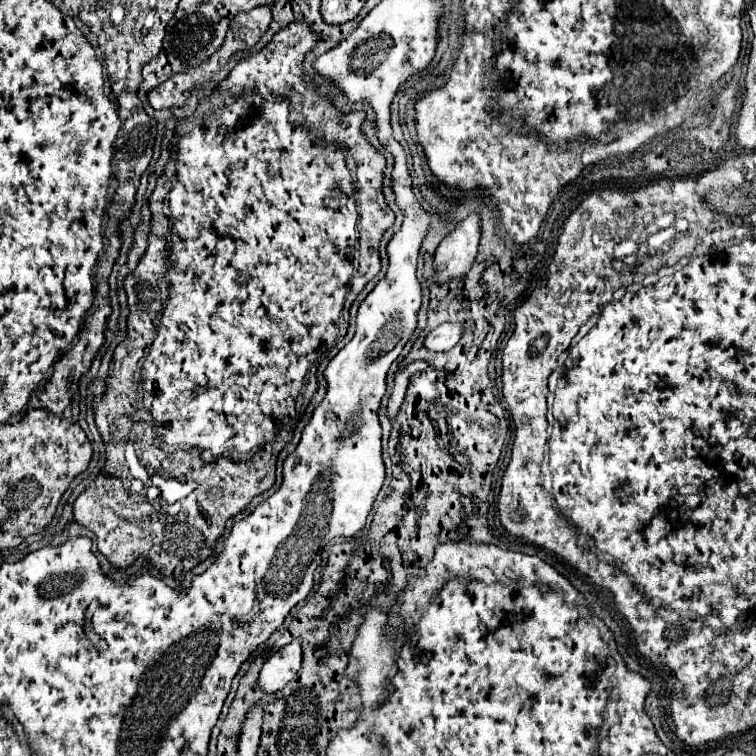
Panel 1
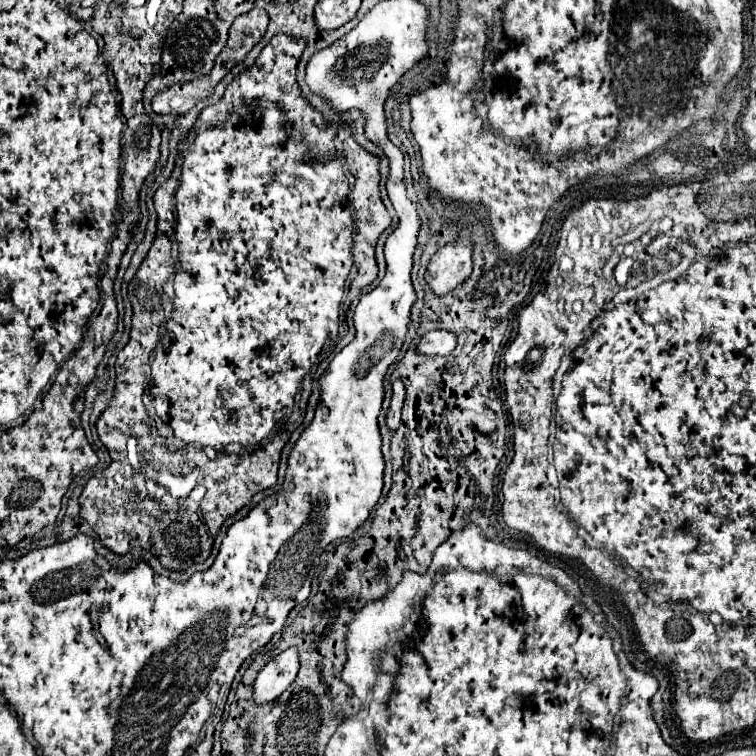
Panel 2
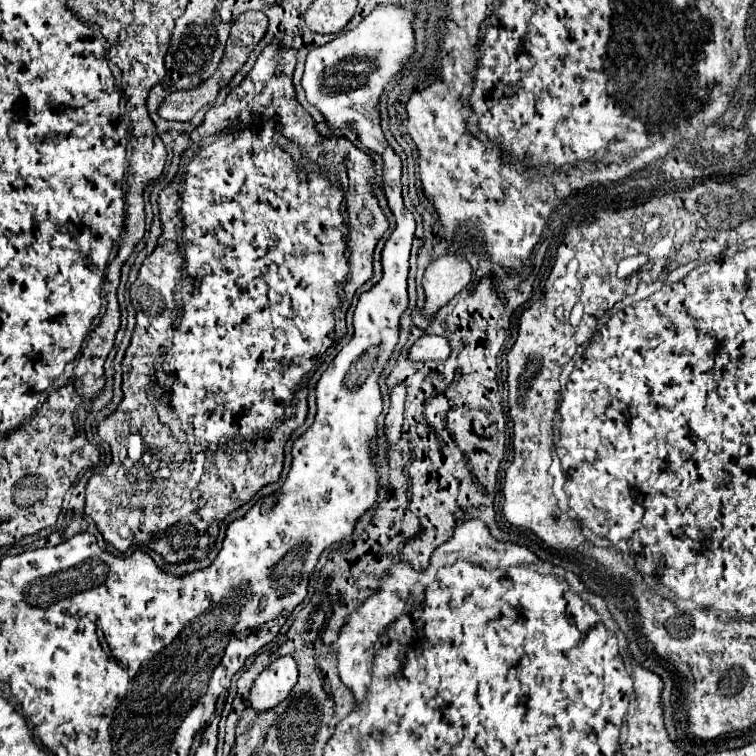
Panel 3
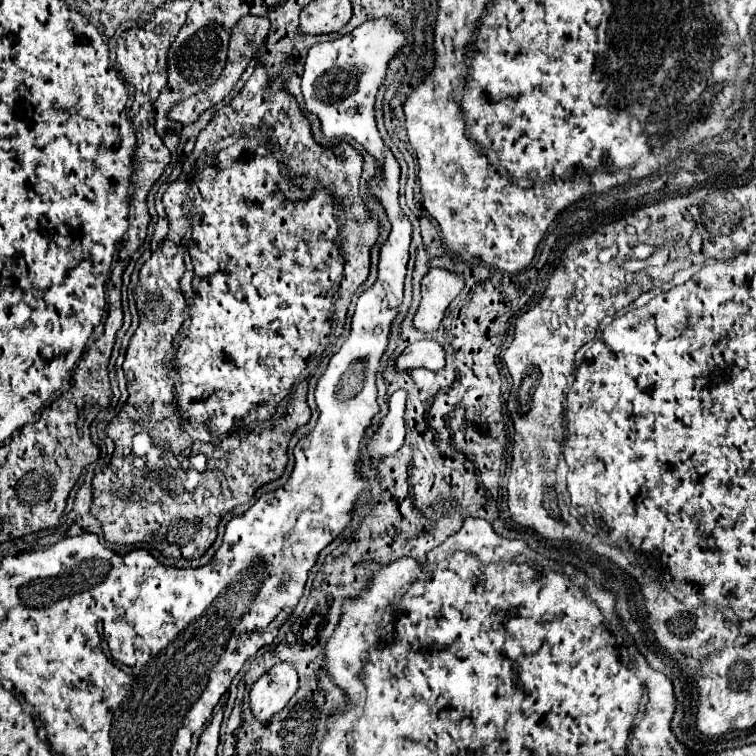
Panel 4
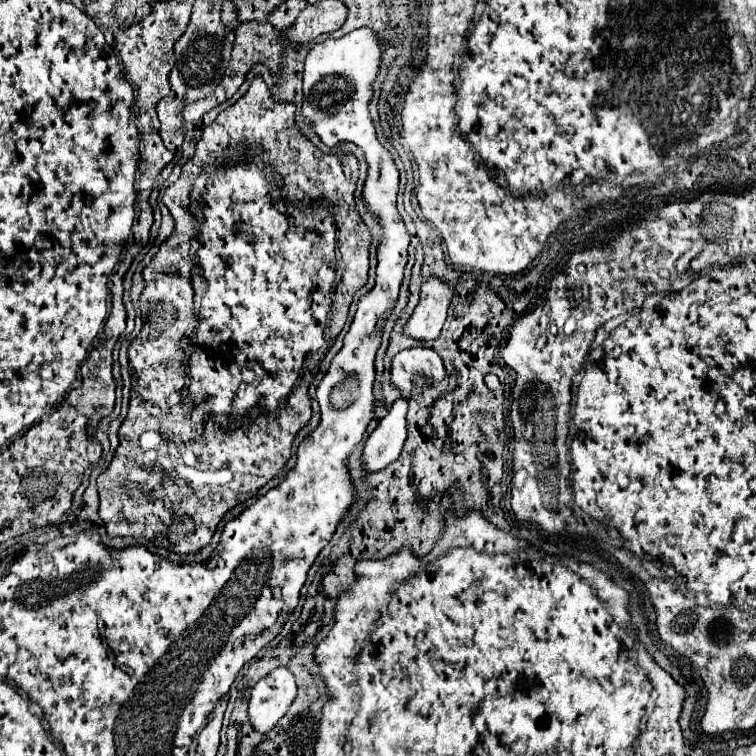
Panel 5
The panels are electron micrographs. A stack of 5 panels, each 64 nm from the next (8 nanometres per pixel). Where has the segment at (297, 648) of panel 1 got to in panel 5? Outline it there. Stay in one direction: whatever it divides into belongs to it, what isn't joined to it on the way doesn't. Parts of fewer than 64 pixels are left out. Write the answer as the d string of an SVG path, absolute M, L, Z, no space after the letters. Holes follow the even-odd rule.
M276 668L264 676L250 696L250 722L260 734L270 732L278 720L288 712L296 698L296 678L288 668Z

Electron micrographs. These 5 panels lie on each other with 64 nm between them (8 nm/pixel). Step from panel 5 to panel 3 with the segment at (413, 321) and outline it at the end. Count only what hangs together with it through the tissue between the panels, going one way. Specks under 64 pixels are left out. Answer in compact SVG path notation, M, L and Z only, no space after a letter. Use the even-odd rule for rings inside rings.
M442 254L432 260L424 272L422 284L426 292L424 316L434 316L448 300L452 300L472 278L472 268L466 256Z

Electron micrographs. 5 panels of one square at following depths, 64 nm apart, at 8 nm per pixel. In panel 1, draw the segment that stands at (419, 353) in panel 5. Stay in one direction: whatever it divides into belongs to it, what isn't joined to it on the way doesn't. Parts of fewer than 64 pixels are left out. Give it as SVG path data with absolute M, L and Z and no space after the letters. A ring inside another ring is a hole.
M444 322L440 324L438 328L434 328L426 340L424 340L424 346L434 350L434 352L444 352L444 350L450 350L456 346L456 342L460 340L464 332L464 326L460 322Z

